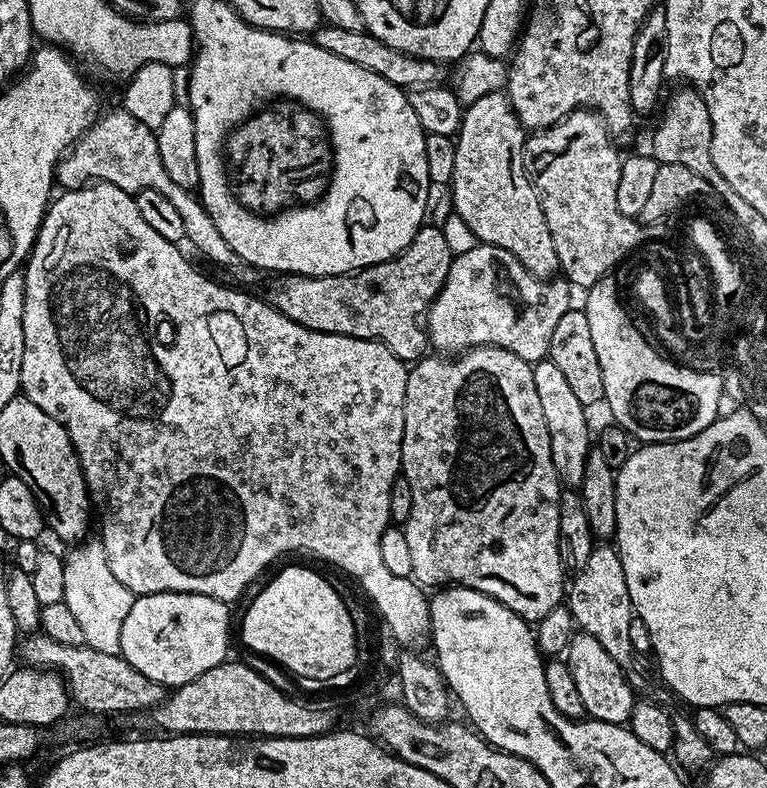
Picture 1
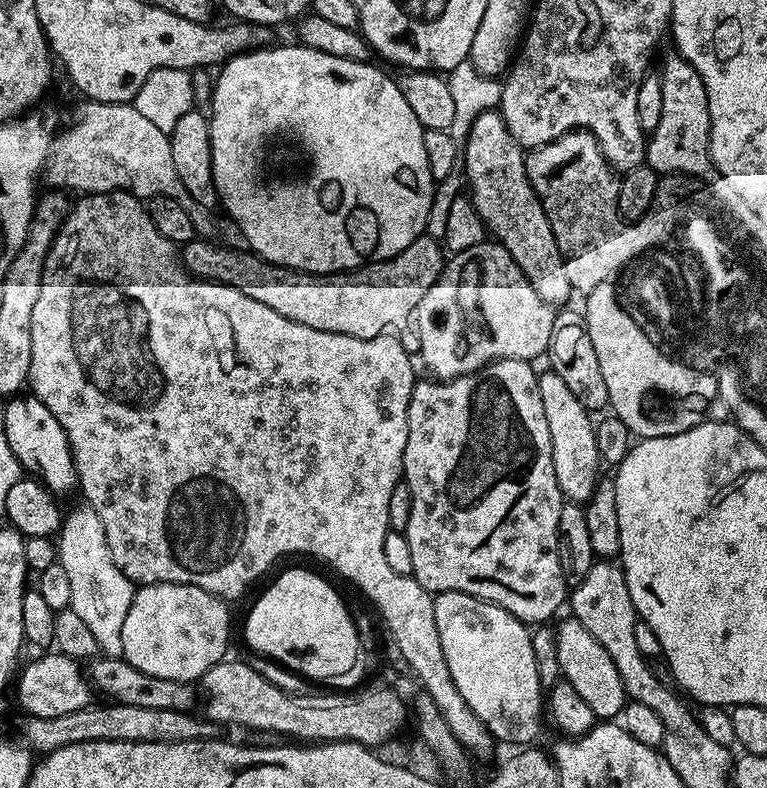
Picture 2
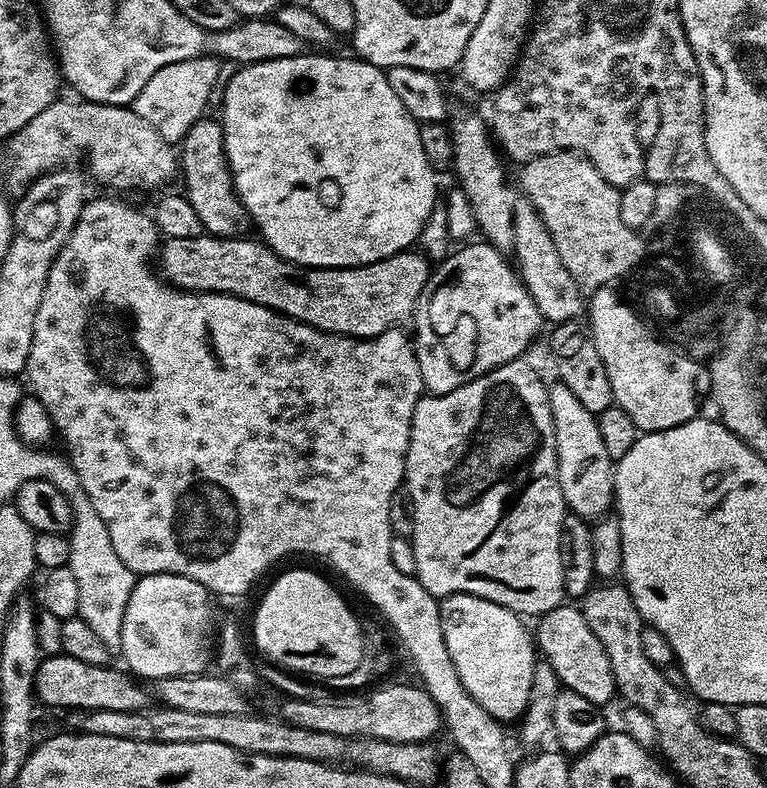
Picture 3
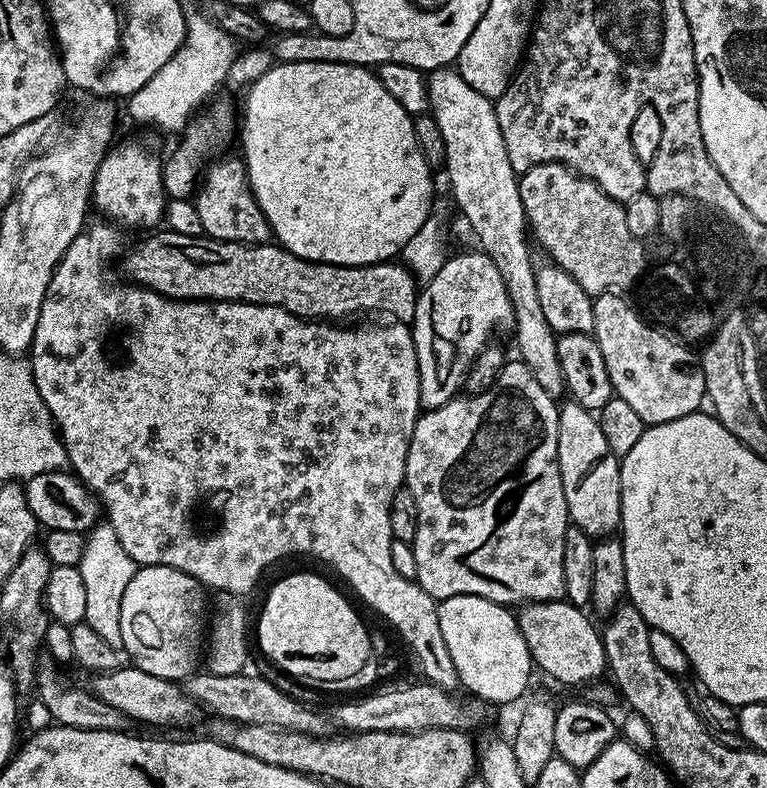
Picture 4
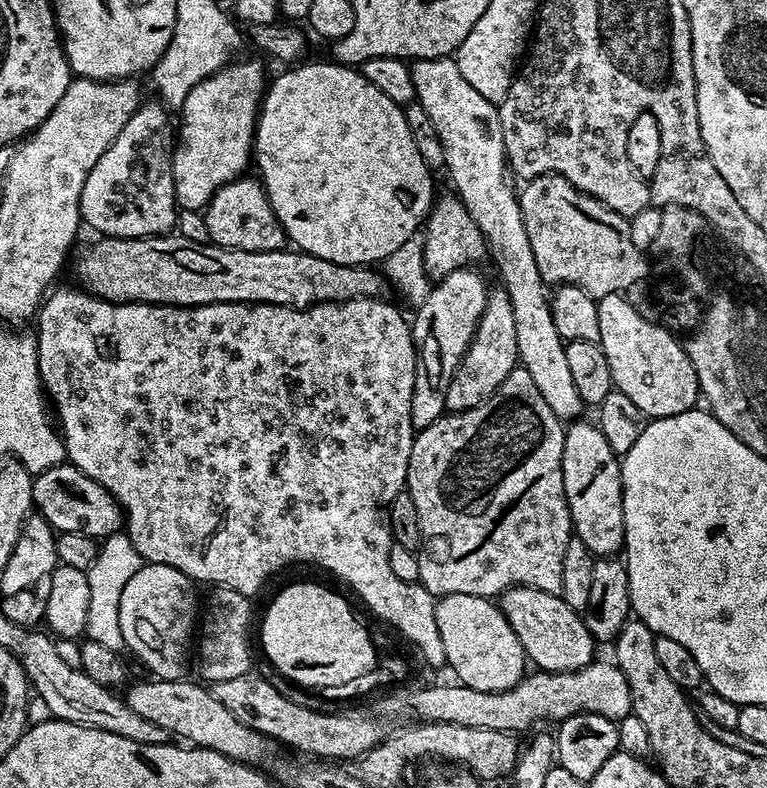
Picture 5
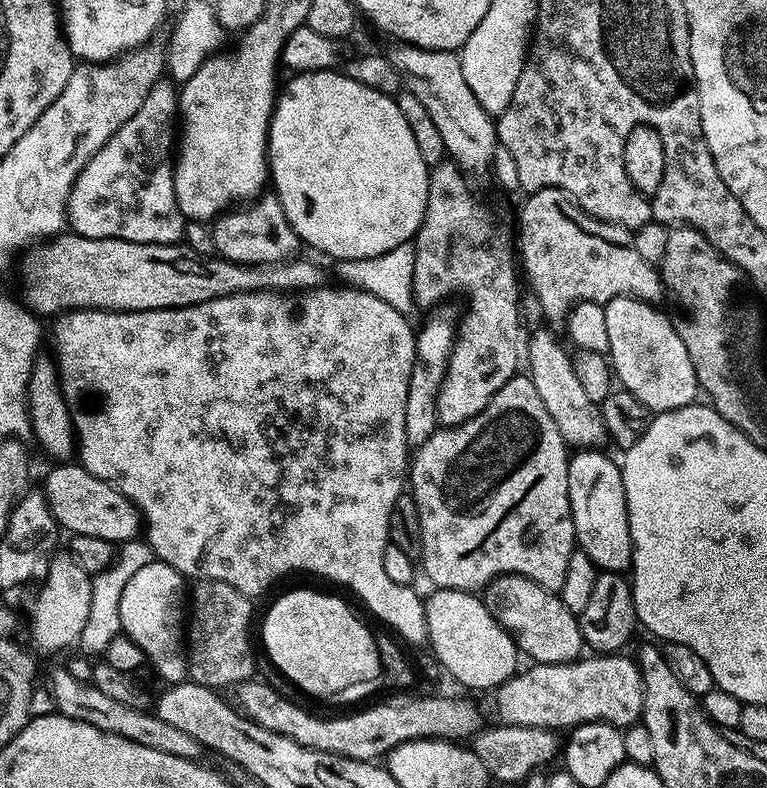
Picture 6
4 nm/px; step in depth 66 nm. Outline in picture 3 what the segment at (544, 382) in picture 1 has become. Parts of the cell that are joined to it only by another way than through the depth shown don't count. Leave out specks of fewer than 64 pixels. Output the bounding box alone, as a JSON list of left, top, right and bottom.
[548,382,614,522]

